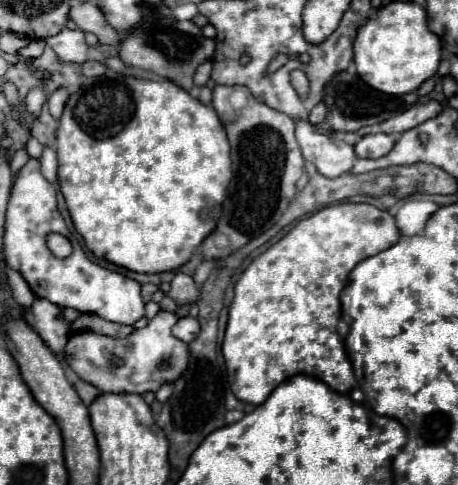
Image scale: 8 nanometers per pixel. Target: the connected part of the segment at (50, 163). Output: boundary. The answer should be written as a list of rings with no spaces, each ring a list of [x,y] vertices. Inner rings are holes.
[[[44,148],[44,154],[40,158],[40,170],[42,170],[42,176],[46,180],[56,180],[56,168],[58,168],[58,162],[56,162],[56,152],[52,148]]]

